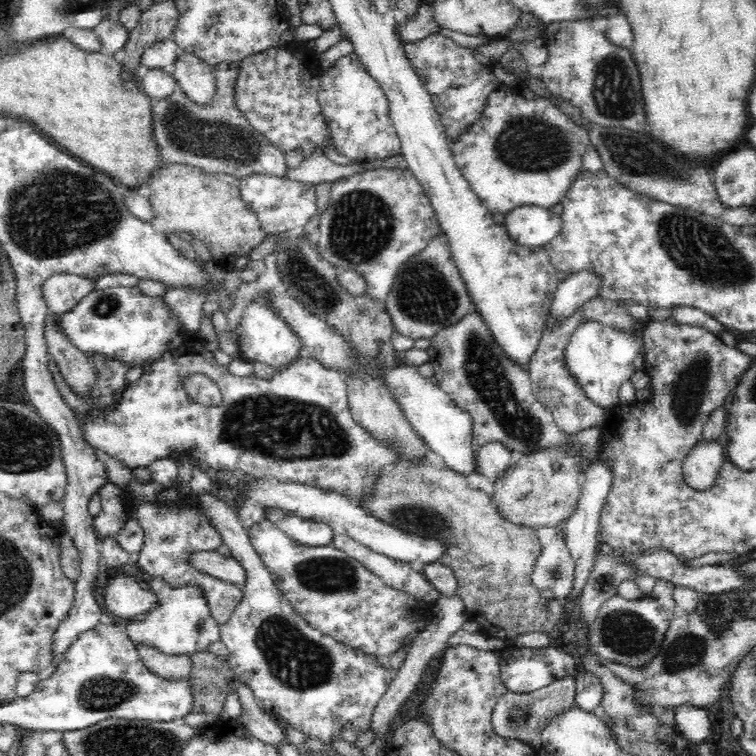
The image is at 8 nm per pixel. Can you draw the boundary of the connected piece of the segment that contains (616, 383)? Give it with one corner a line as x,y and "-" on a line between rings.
585,319
570,336
564,358
567,359
568,370
576,375
587,397
609,410
620,406
618,394
620,385
626,380
631,380
636,371
643,370
646,350
642,328
638,330
638,338
634,338
626,332
596,322
595,319

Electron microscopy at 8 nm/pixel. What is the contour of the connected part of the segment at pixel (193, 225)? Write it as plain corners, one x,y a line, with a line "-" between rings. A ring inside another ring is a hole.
168,163
144,185
145,190
150,190
147,195
154,214
154,219
150,224
167,234
188,232
192,239
203,242
211,252
211,258
216,258
216,260
224,261
247,256
267,237
264,229
260,227
255,212
251,211
240,197
240,182
241,179
234,175
210,174
194,166

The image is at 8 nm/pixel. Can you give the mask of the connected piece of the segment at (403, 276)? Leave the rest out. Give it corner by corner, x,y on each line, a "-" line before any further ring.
444,234
435,236
418,254
408,258
400,267
396,281
384,301
388,314
391,314
392,322
395,323
395,332
414,340
418,338
432,338
443,328
455,325
468,312
472,312
474,306
460,270
451,257
448,237

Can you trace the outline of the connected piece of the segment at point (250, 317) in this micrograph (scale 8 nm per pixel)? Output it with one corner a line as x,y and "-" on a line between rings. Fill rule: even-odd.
260,292
258,297
246,306
235,330
241,358
250,362
260,362
274,368
283,368
298,359
302,339
292,330
291,323
274,309
274,295

